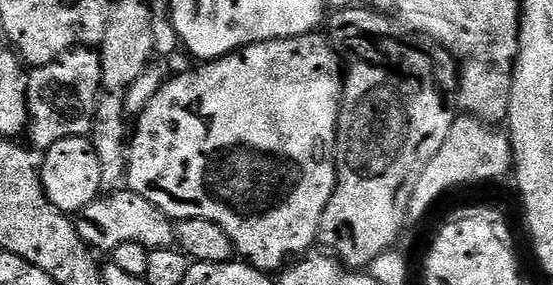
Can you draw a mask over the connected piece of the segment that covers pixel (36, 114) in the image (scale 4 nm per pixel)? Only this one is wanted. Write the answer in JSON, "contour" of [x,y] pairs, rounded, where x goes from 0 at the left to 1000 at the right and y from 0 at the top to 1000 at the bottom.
{"contour":[[[139,165],[119,179],[89,228],[65,235],[49,263],[49,411],[45,488],[58,519],[72,516],[81,537],[118,481],[157,481],[172,435],[172,386],[186,316],[183,214],[177,175]]]}

